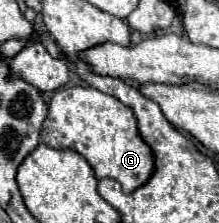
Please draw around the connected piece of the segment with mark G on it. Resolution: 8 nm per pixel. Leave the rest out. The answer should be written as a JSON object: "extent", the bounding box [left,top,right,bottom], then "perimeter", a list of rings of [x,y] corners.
{"extent":[41,86,155,192],"perimeter":[[[75,86],[57,90],[51,98],[41,138],[55,150],[79,152],[91,164],[99,180],[119,180],[123,192],[133,192],[147,184],[155,172],[155,154],[141,138],[133,110],[119,102],[115,96],[103,94],[95,88]]]}

